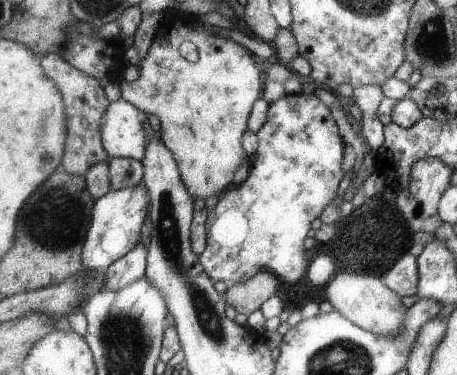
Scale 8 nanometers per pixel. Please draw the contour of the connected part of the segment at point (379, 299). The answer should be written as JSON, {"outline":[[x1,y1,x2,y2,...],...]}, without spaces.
{"outline":[[339,272,325,287,324,293,333,308,357,326,382,337,394,337,396,333,400,333,400,325,404,325,406,307,402,305,401,297,388,289,381,277]]}

